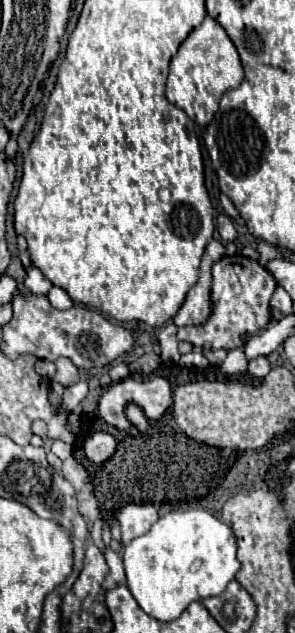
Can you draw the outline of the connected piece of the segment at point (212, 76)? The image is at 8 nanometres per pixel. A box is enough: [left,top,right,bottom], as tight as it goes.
[165,16,243,126]

